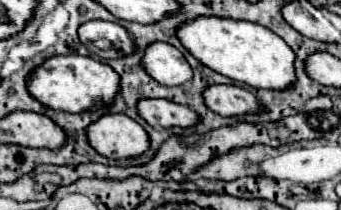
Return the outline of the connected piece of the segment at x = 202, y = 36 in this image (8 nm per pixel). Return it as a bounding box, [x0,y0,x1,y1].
[177,16,295,90]

